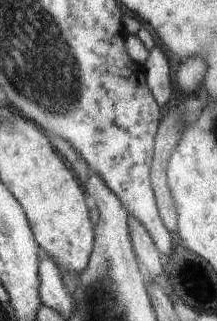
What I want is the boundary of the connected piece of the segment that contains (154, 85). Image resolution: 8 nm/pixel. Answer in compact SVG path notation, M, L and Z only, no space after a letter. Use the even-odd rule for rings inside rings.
M154 46L154 49L149 51L148 59L142 68L145 70L150 93L158 102L158 107L164 111L169 107L168 103L172 97L172 75L168 57L162 53L162 49Z

